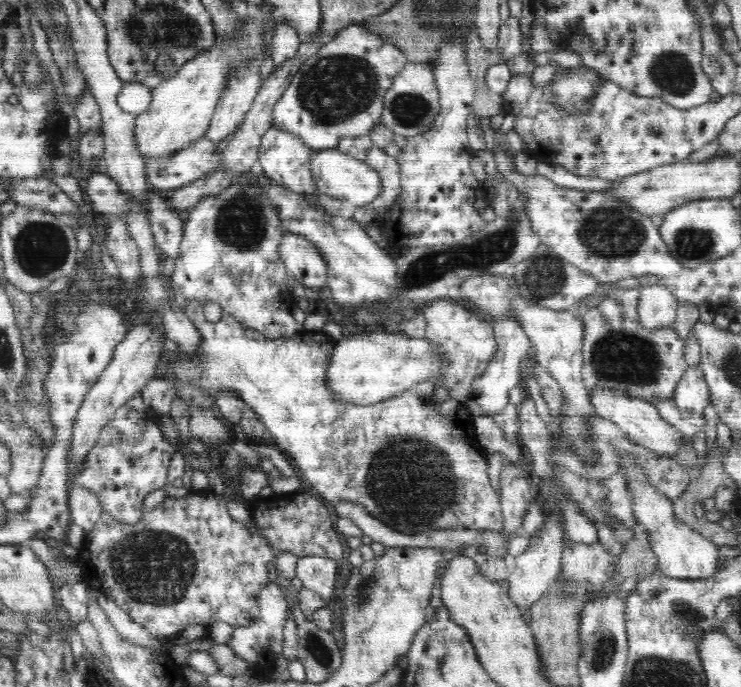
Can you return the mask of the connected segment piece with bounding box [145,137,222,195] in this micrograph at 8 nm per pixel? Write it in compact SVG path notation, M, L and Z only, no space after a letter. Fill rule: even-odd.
M205 137L176 151L166 160L148 160L145 174L150 189L166 195L188 183L199 181L220 166L218 146Z

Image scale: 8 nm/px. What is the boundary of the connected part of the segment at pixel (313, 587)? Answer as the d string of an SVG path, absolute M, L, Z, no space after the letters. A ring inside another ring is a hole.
M319 556L299 558L296 565L296 578L303 583L303 588L320 595L326 602L333 596L338 576L337 560Z

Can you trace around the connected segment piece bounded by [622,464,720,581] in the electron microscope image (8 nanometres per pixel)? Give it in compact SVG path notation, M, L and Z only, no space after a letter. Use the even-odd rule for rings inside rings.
M622 464L622 470L628 481L628 493L632 495L637 529L643 528L648 531L650 547L658 557L657 573L669 578L692 581L713 578L719 572L719 546L676 518L673 501L648 484L641 468L633 464Z

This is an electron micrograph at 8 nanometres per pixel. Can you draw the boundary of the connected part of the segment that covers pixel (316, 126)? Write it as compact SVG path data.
M366 25L343 28L301 65L290 86L273 107L272 127L294 134L316 150L335 149L342 138L366 136L381 124L383 103L396 74L408 57Z

